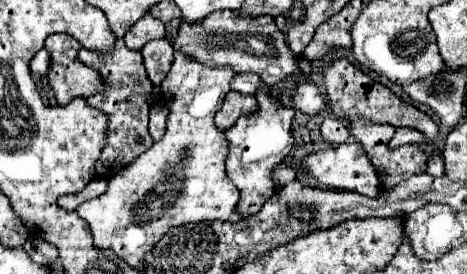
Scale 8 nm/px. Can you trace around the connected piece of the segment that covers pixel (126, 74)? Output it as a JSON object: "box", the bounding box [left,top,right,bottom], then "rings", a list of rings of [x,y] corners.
{"box":[78,38,154,178],"rings":[[[122,38],[116,40],[112,52],[100,54],[100,52],[90,52],[90,50],[82,48],[78,58],[86,66],[98,70],[106,84],[106,92],[100,92],[100,94],[88,98],[88,104],[92,104],[94,108],[108,114],[108,140],[106,140],[106,146],[102,150],[98,166],[96,166],[98,176],[108,178],[108,176],[116,174],[118,170],[122,170],[124,166],[132,164],[142,152],[146,152],[154,144],[148,134],[148,110],[150,110],[148,96],[154,86],[150,84],[150,78],[146,74],[142,54],[128,50]]]}

